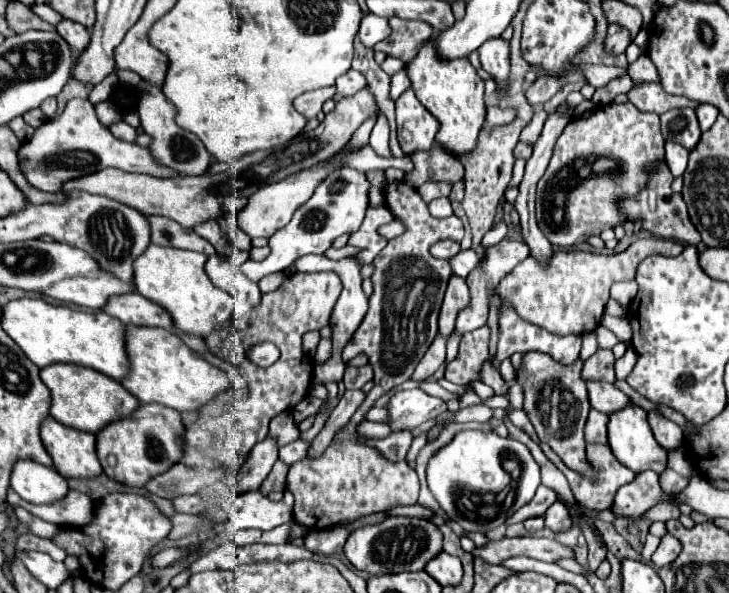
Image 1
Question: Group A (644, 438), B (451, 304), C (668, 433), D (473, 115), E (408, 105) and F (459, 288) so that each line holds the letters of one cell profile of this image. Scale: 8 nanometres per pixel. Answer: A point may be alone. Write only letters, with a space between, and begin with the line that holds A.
A
B F
C
D
E

